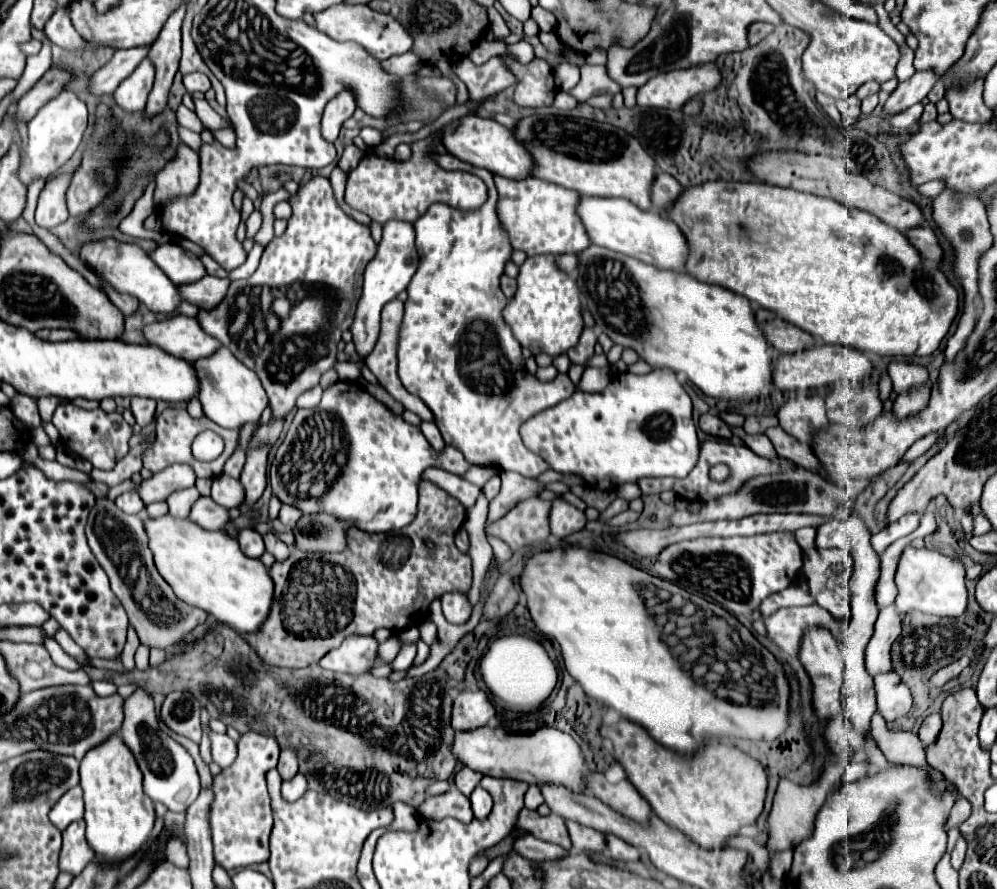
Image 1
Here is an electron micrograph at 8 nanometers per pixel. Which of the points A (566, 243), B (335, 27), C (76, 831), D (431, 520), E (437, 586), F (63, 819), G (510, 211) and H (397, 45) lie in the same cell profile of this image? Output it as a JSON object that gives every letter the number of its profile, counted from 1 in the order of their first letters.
{"A":1,"B":2,"C":3,"D":4,"E":4,"F":5,"G":1,"H":2}

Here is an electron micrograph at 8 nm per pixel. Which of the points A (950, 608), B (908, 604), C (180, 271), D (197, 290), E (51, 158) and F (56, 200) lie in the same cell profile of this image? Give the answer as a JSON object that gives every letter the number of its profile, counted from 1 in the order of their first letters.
{"A":1,"B":1,"C":2,"D":3,"E":4,"F":5}

